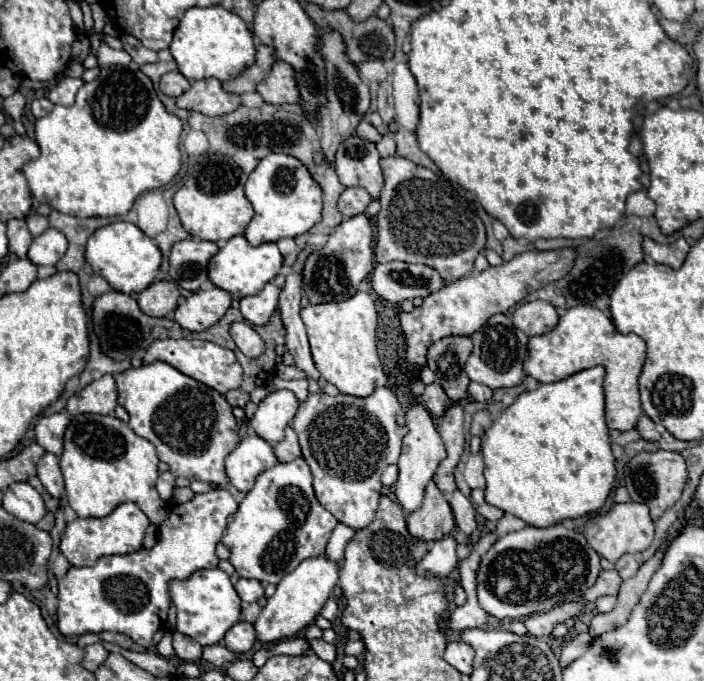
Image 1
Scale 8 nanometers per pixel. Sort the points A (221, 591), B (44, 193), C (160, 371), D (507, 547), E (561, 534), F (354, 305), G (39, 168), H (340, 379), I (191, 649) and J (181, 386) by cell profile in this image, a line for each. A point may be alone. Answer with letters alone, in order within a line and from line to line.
A
B G
C J
D E
F H
I

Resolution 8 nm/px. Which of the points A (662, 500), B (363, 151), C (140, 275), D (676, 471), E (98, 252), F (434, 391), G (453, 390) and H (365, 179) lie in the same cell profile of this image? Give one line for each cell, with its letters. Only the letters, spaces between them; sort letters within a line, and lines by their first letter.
A D
B H
C E
F
G

